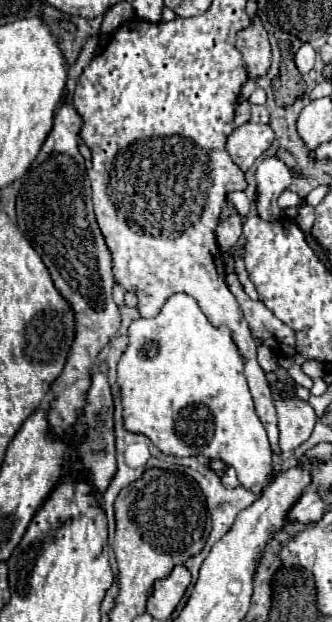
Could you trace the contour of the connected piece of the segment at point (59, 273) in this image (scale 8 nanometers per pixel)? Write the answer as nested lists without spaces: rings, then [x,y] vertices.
[[[62,104],[54,116],[54,128],[48,134],[38,158],[22,178],[16,198],[18,226],[22,234],[42,256],[54,286],[74,306],[78,322],[70,358],[60,378],[52,384],[54,398],[50,402],[48,422],[56,434],[62,434],[68,426],[72,426],[74,418],[78,418],[82,412],[94,358],[120,328],[120,312],[112,300],[112,258],[94,218],[90,180],[86,176],[84,158],[78,152],[80,126],[82,120],[78,118],[76,110]]]

